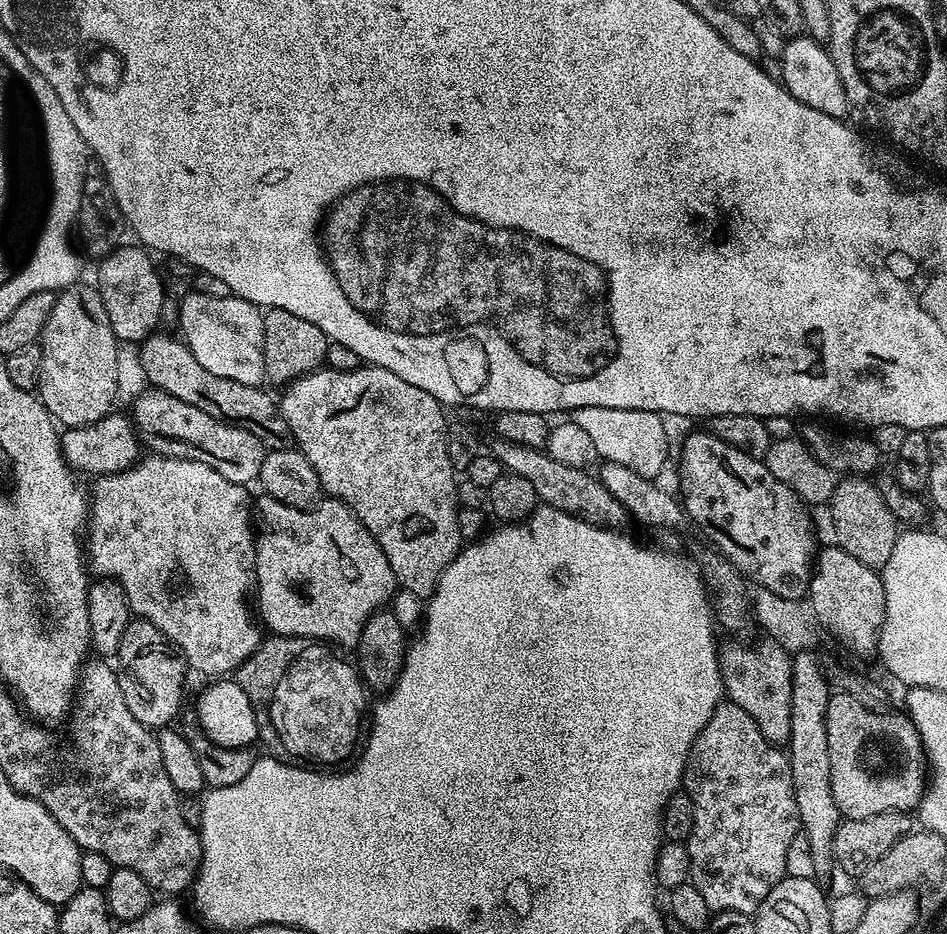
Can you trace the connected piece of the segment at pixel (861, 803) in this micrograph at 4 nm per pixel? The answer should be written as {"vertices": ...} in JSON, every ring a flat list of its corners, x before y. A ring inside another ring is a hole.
{"vertices":[[840,690,829,695,828,709,826,710,826,742,830,746,830,786,832,787,832,797,838,806,841,817,849,820,857,820,858,818,870,818,874,814,882,814,883,812,908,812,915,809,919,805,926,791,926,772,924,776,924,768,926,770,926,753,923,744,920,742,918,730,913,726,907,715,888,716,887,711,876,711,867,709,862,706,862,702,858,702,847,690]]}

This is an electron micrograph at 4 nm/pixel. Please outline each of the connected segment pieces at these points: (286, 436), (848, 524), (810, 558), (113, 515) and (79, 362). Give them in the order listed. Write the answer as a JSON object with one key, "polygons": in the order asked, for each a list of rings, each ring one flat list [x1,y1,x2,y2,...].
{"polygons":[[[153,334,139,345,140,368,149,380,151,387,157,392,165,392,174,398,182,398,182,402,190,402,190,406,198,406,210,418,225,420,235,428,245,428,258,438,268,450,286,450,293,447,294,441,290,434,290,426,286,426,286,418,282,418,280,405,271,400,263,387,243,385,210,374,205,367,195,361,194,354,180,338]],[[844,478,837,483,836,489,832,491,830,509,832,508,832,528,836,531,835,543,845,548,858,562,877,570,883,569,884,563,890,558,890,550,894,550,894,542,898,535,898,522,894,514,883,501,882,494,877,490,875,483,868,478]],[[693,430,685,438,679,456,680,490,687,519,704,531,703,539,719,550,753,585,760,585,782,598,803,600,808,595,808,582,814,571,814,557,818,552,816,536,812,533,809,509,790,486,778,482,764,465,763,459,742,454,734,446,722,442,710,430]],[[147,458,141,459,139,462,132,465,131,468,126,469,124,472,115,472,109,476,101,476,95,481,96,484,93,488,90,488,90,523,86,528,86,556,90,561,90,568,97,577,111,578,116,581,117,584,122,586,122,590,126,594,128,599,128,606,133,617,145,620,146,622,154,622,154,626,158,626,158,630,162,630,162,634,166,634,166,638,170,638,180,648,180,655,184,657,187,667,192,668,196,672,201,672,204,676,212,676,208,678,224,678,229,674,235,673,236,669,240,667,240,663,251,654,256,651,256,647,262,642,262,636,260,636,261,629,258,627,257,617,254,615,253,609,250,607,250,589,254,584,254,577,256,575,256,542,257,537,254,535,254,508,250,503,248,504,248,491,249,489,243,484,235,484,230,482,226,478,222,478,222,474,218,474,218,470,210,470,210,466,206,466,202,462,194,462,193,460,174,460,171,458]],[[73,286,71,288,63,289,57,295,54,302,54,310,50,310,50,318,46,318,46,326,40,331,40,339,38,341,40,349,42,350,42,370,40,371,40,382,38,385,38,399,44,405,48,415,52,417,57,425,64,428,81,428,82,426,90,426,94,422,98,422,107,416,109,412,113,411,116,400,116,391,120,388,120,352,118,341,114,330,110,326,110,318,106,318,106,306,102,302,99,291,95,287,80,288,81,286]]]}

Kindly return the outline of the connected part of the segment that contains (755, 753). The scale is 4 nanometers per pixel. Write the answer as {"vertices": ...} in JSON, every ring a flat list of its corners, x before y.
{"vertices":[[722,702,692,745,682,788,695,807,692,835,686,841,692,871,690,882,698,894,706,898,706,906,713,913,755,913,766,894,770,894,772,887,784,879,786,850,790,850,790,842,794,842,801,831,787,751,770,743,762,730,758,730,758,722,754,722,742,706]]}

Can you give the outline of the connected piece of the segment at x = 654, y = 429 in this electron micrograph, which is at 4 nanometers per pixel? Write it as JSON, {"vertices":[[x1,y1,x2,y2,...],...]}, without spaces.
{"vertices":[[586,406,575,409,570,420,571,423,582,426,582,430,586,430,586,435,594,442,594,450,601,461,626,466,635,474,652,478,658,474,662,462,669,457,665,431,657,413]]}

